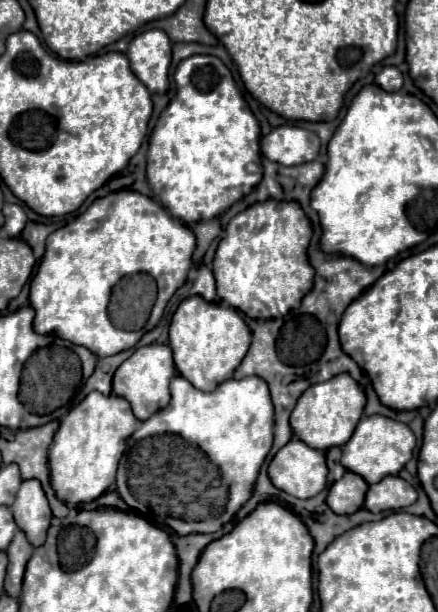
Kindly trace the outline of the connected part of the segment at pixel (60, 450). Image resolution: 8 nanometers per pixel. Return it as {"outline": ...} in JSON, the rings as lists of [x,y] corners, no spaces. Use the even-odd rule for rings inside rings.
{"outline":[[[90,392],[90,396],[74,406],[60,422],[48,452],[50,480],[58,500],[66,504],[86,504],[112,490],[118,460],[126,448],[128,436],[136,430],[136,422],[130,402],[116,394],[102,396],[100,392]]]}

